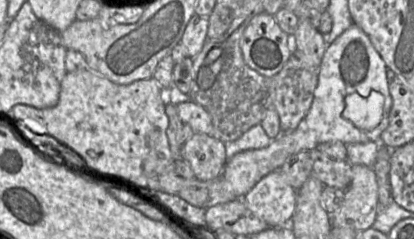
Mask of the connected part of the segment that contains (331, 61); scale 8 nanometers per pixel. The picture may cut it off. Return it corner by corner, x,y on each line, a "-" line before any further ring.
352,24
326,48
318,69
312,105
298,127
291,133
280,134
265,148
235,154
216,178
230,183
236,198
242,199
264,176
279,170
287,159
301,151
315,149
330,141
380,143
392,107
385,70
386,65
367,34

